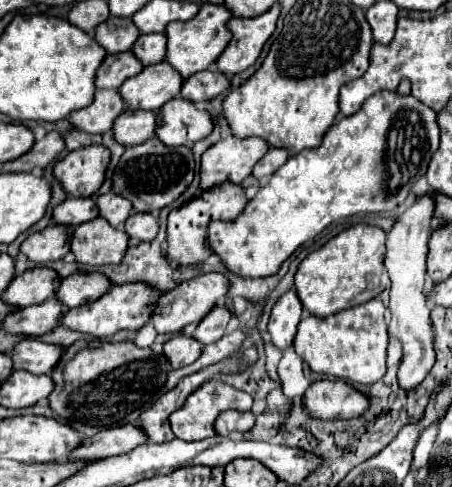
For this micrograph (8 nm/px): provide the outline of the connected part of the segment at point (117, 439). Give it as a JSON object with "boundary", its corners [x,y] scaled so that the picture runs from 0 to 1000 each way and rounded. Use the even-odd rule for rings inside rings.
{"boundary":[[[308,867],[301,871],[257,871],[221,883],[204,899],[181,903],[177,916],[164,920],[159,932],[150,932],[150,940],[155,945],[186,945],[186,949],[230,945],[243,936],[279,932],[319,908],[323,908],[323,895],[310,883]]]}

